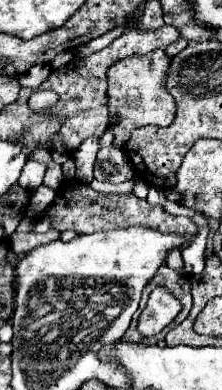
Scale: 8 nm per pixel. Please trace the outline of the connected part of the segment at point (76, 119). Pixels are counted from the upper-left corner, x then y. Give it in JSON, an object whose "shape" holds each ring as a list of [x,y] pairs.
{"shape":[[[162,26],[158,30],[148,30],[148,32],[138,32],[136,28],[130,28],[124,32],[118,40],[114,40],[110,46],[104,50],[90,54],[86,58],[76,56],[66,68],[62,70],[52,70],[48,80],[40,86],[44,90],[54,90],[60,98],[60,114],[66,116],[66,122],[58,136],[52,140],[54,150],[66,150],[72,152],[76,150],[88,136],[102,136],[106,126],[108,126],[108,96],[106,96],[106,70],[110,64],[124,56],[132,54],[146,54],[156,48],[166,48],[172,40],[176,40],[180,34],[172,26]]]}

